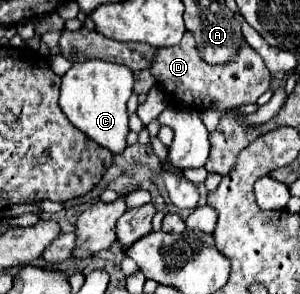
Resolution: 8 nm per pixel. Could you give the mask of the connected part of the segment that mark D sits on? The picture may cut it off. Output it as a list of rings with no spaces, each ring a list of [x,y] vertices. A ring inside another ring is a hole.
[[[184,33],[176,47],[158,49],[156,61],[152,63],[152,73],[172,103],[182,103],[192,109],[230,109],[256,103],[256,99],[268,91],[272,79],[266,65],[260,61],[260,55],[254,49],[248,49],[246,43],[240,47],[240,53],[232,65],[208,65],[200,59],[192,33]]]

